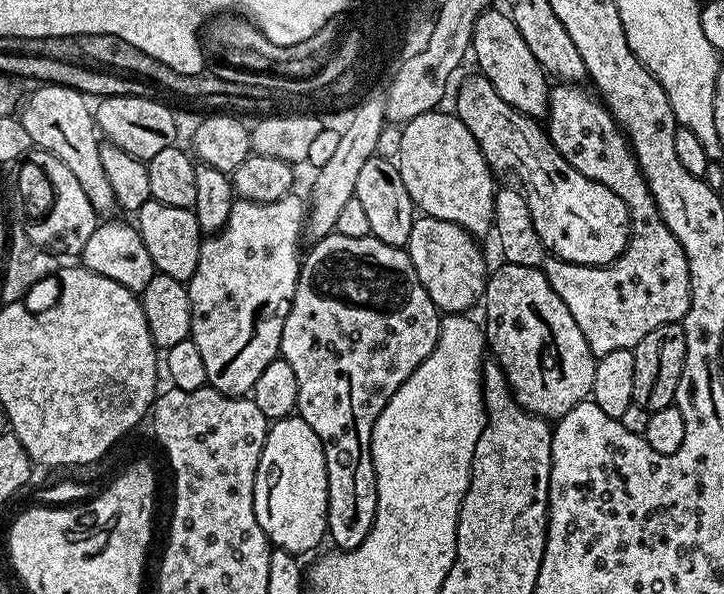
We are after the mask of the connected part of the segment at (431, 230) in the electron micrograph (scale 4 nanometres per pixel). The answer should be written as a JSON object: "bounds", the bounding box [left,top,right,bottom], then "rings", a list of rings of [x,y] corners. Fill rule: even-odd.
{"bounds":[406,215,489,314],"rings":[[[417,215],[412,221],[406,251],[421,286],[444,314],[464,314],[477,307],[483,297],[489,265],[484,265],[477,237],[454,222],[433,216]]]}

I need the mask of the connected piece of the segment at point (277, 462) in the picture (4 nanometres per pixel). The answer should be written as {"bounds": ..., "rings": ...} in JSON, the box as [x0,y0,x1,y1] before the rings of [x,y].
{"bounds":[254,414,328,554],"rings":[[[298,414],[271,421],[254,478],[254,514],[265,541],[293,554],[315,553],[328,533],[327,464],[318,435]]]}

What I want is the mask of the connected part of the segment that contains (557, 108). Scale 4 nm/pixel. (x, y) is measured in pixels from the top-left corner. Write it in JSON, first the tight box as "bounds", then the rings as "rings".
{"bounds":[492,82,692,358],"rings":[[[560,82],[549,91],[546,131],[548,137],[554,142],[554,146],[566,158],[566,162],[574,166],[574,170],[586,174],[586,178],[602,182],[602,186],[614,190],[614,194],[618,194],[618,198],[626,202],[626,210],[630,210],[630,226],[632,227],[632,233],[628,235],[626,250],[612,264],[571,264],[565,260],[559,260],[538,238],[523,191],[516,186],[495,189],[492,197],[492,228],[494,236],[496,232],[497,242],[500,243],[503,259],[510,264],[537,268],[544,275],[546,282],[550,282],[554,294],[558,294],[558,298],[566,302],[566,310],[570,310],[574,322],[578,322],[578,330],[582,330],[582,338],[586,338],[592,355],[599,358],[614,350],[635,349],[636,344],[642,342],[646,334],[650,334],[650,330],[658,330],[658,326],[663,324],[683,321],[692,301],[692,295],[690,294],[690,270],[686,262],[686,254],[678,238],[670,234],[650,194],[646,178],[636,161],[636,155],[632,153],[632,147],[628,145],[627,136],[624,135],[624,131],[616,123],[614,117],[609,114],[604,101],[593,95],[587,87],[585,88],[576,82]]]}

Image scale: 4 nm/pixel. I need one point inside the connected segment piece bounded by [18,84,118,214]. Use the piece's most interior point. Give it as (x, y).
(58, 119)

